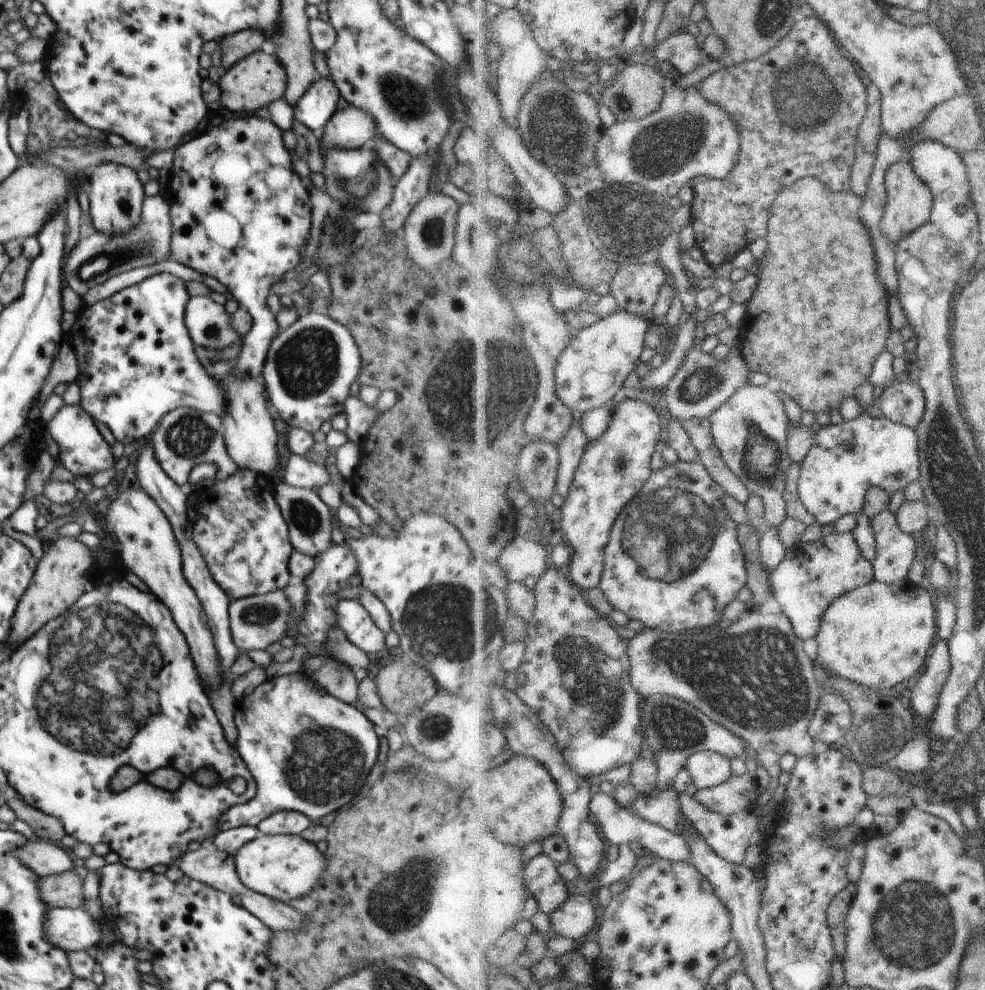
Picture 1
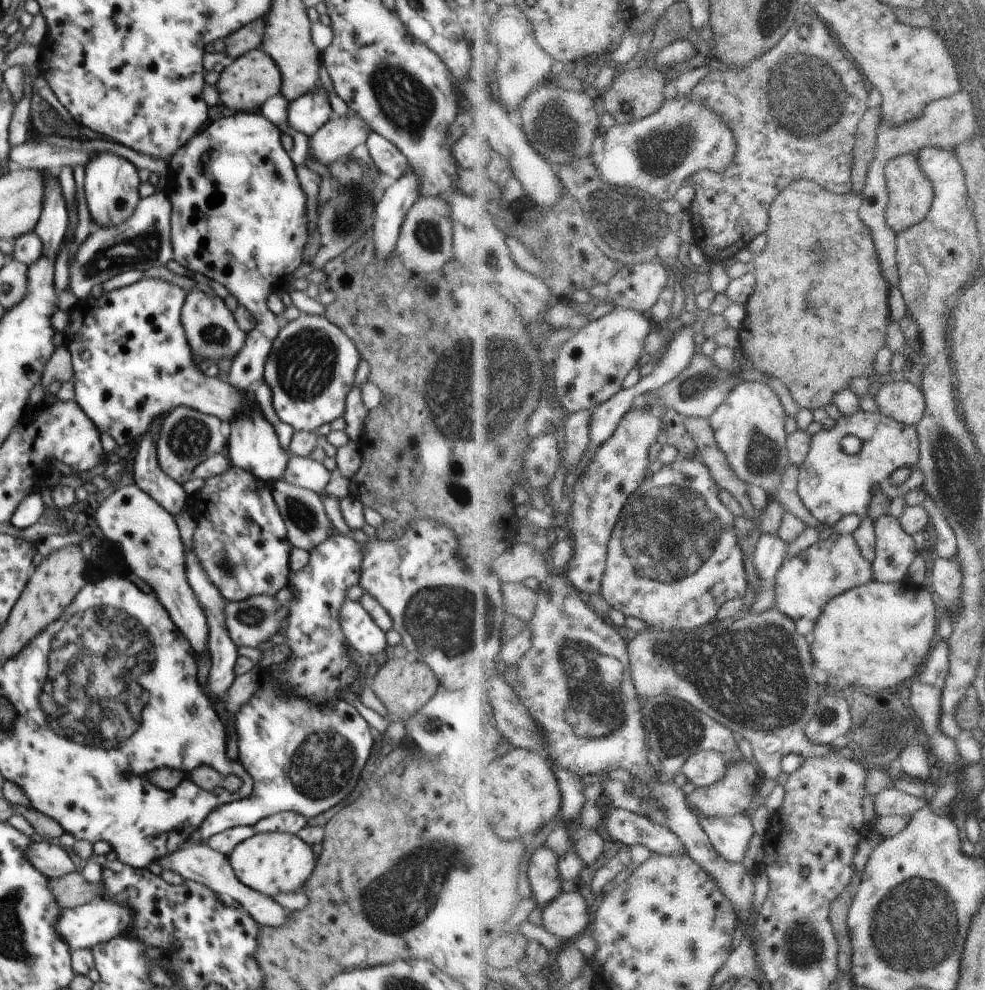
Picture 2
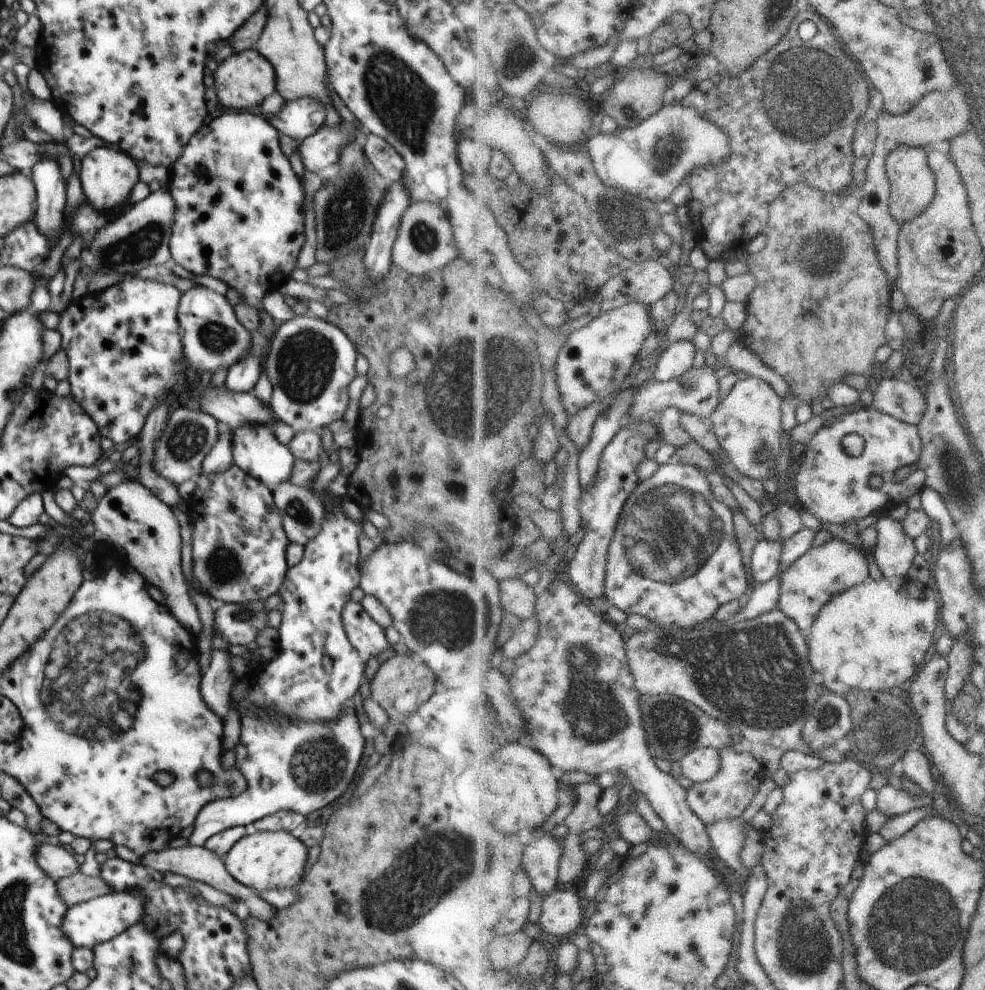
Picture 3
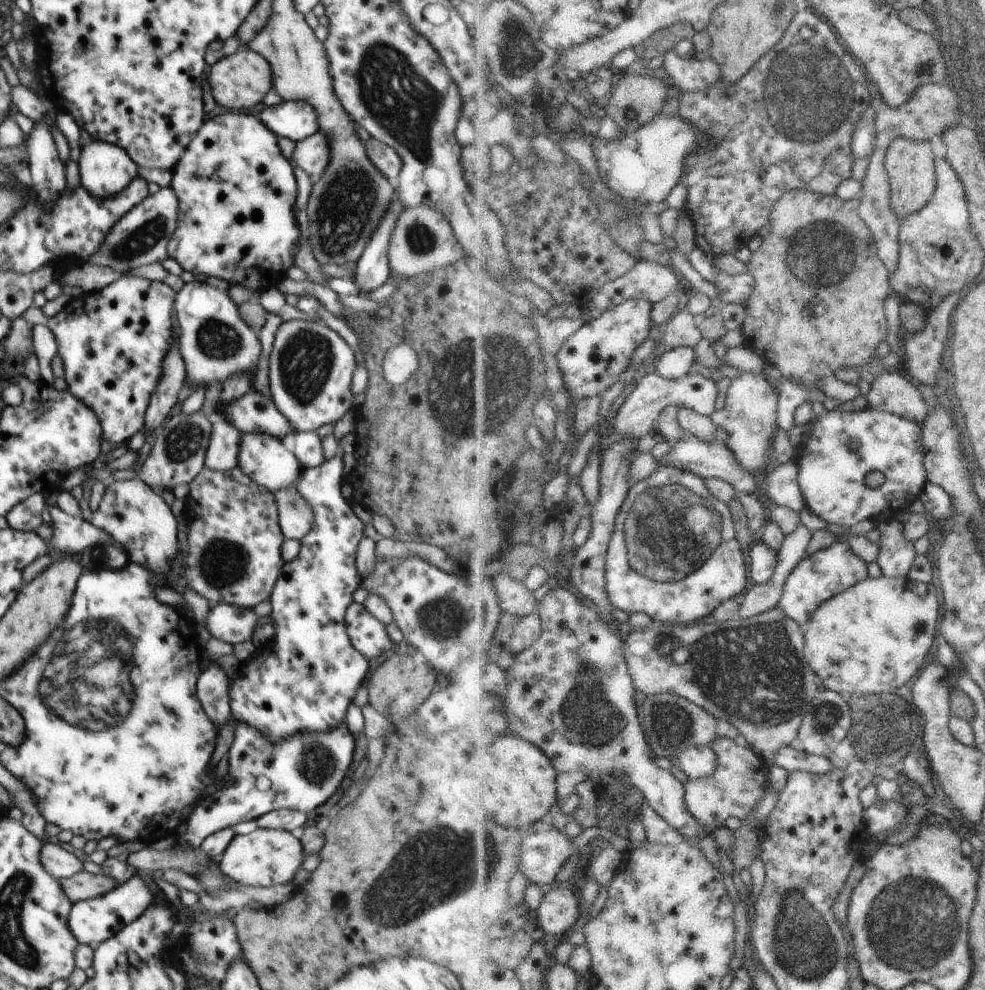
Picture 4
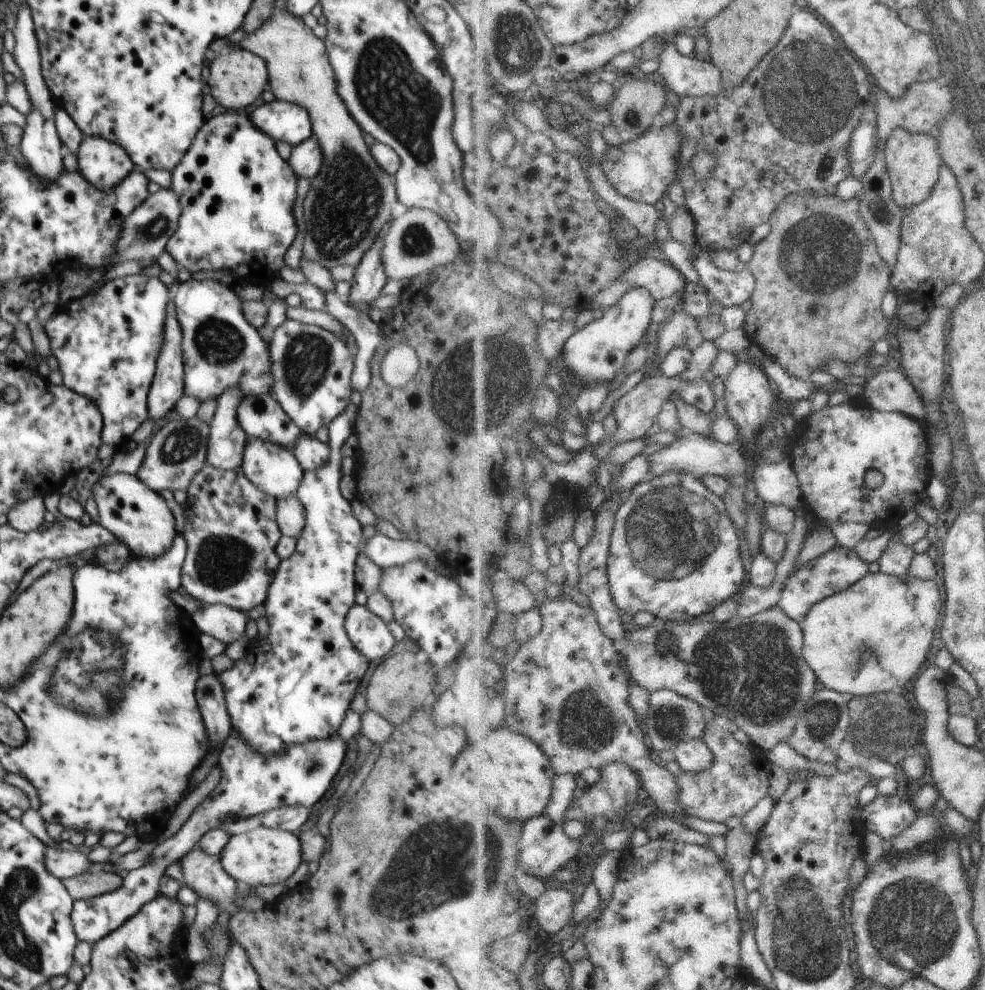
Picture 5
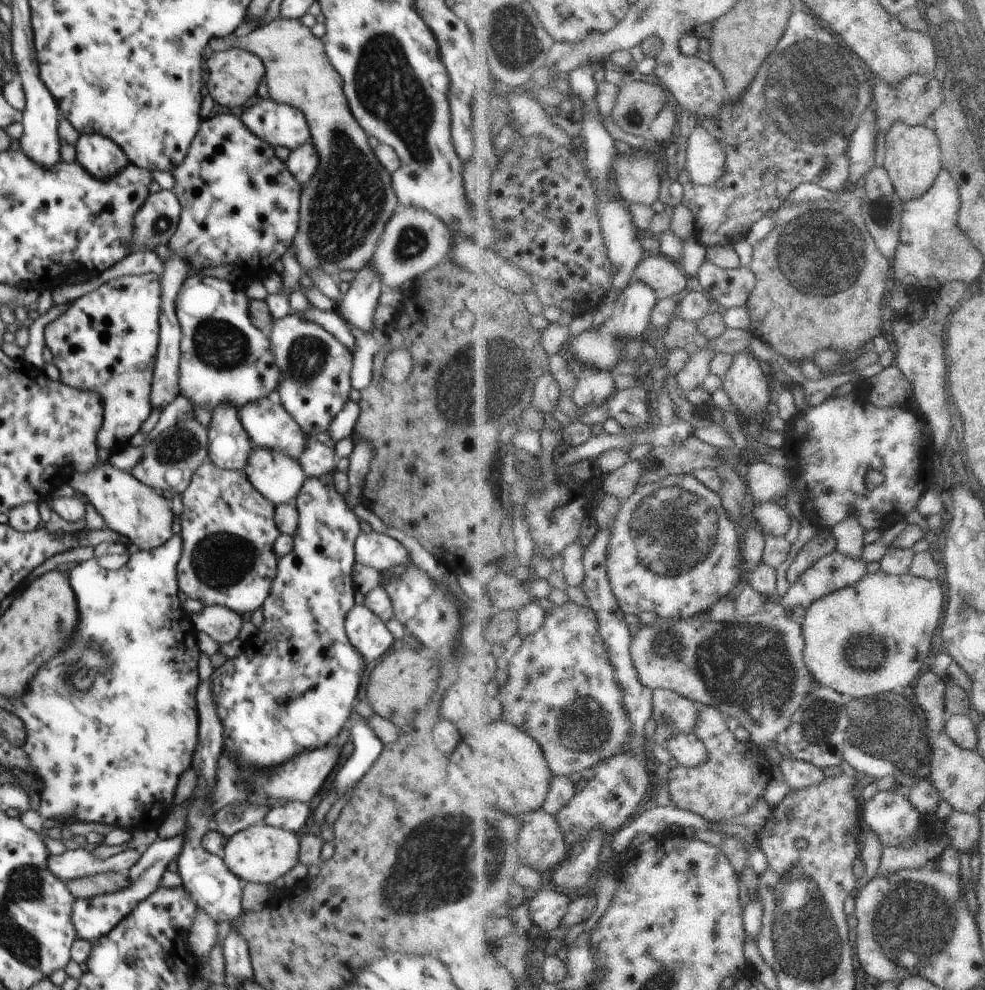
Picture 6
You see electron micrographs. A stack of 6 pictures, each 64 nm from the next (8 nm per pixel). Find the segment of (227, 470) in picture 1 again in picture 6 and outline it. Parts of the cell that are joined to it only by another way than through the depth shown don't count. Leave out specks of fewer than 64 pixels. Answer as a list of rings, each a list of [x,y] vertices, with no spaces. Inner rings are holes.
[[[194,417],[177,422],[145,445],[143,456],[131,473],[156,492],[162,494],[164,490],[169,490],[174,496],[182,494],[196,469],[208,462],[208,431],[209,429],[198,423]]]

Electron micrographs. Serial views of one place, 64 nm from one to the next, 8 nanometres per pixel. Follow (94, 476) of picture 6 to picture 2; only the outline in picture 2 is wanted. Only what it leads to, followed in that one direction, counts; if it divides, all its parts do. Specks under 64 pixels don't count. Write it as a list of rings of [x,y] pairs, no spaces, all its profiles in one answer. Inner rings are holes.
[[[136,484],[115,490],[95,513],[94,525],[106,538],[120,545],[130,572],[150,585],[178,630],[190,642],[198,660],[209,654],[207,619],[186,577],[184,546],[174,516]]]

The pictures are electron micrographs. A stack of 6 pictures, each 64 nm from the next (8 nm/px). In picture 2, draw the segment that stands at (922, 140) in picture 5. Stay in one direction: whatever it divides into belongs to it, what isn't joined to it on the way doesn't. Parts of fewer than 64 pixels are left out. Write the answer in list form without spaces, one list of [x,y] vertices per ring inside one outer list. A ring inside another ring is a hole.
[[[918,151],[902,154],[892,158],[887,167],[888,185],[890,186],[891,200],[888,208],[888,224],[900,235],[922,222],[932,208],[935,188],[933,180],[925,171],[922,171],[921,158]]]

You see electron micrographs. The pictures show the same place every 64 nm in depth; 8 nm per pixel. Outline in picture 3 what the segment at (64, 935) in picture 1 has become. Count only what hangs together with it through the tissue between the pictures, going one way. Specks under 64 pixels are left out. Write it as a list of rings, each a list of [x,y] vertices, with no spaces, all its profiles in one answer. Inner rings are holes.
[[[125,891],[110,892],[104,896],[68,907],[62,919],[62,932],[66,935],[66,938],[69,938],[74,948],[93,949],[97,944],[116,938],[116,936],[122,934],[123,930],[140,923],[144,914],[145,902],[145,898],[139,894],[139,891]]]

